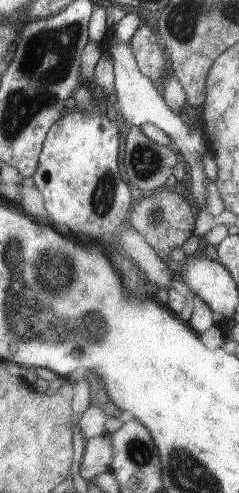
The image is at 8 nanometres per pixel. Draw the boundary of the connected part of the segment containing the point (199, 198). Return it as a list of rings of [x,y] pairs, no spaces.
[[[113,43],[109,50],[115,61],[116,70],[116,94],[118,106],[125,122],[131,126],[142,127],[145,123],[153,123],[161,127],[172,136],[173,146],[176,147],[190,166],[192,188],[189,196],[196,203],[197,208],[207,210],[207,174],[203,168],[203,156],[209,152],[208,136],[205,134],[203,124],[198,121],[195,128],[191,128],[184,114],[175,112],[162,94],[161,87],[143,74],[137,57],[135,56],[132,43]]]

